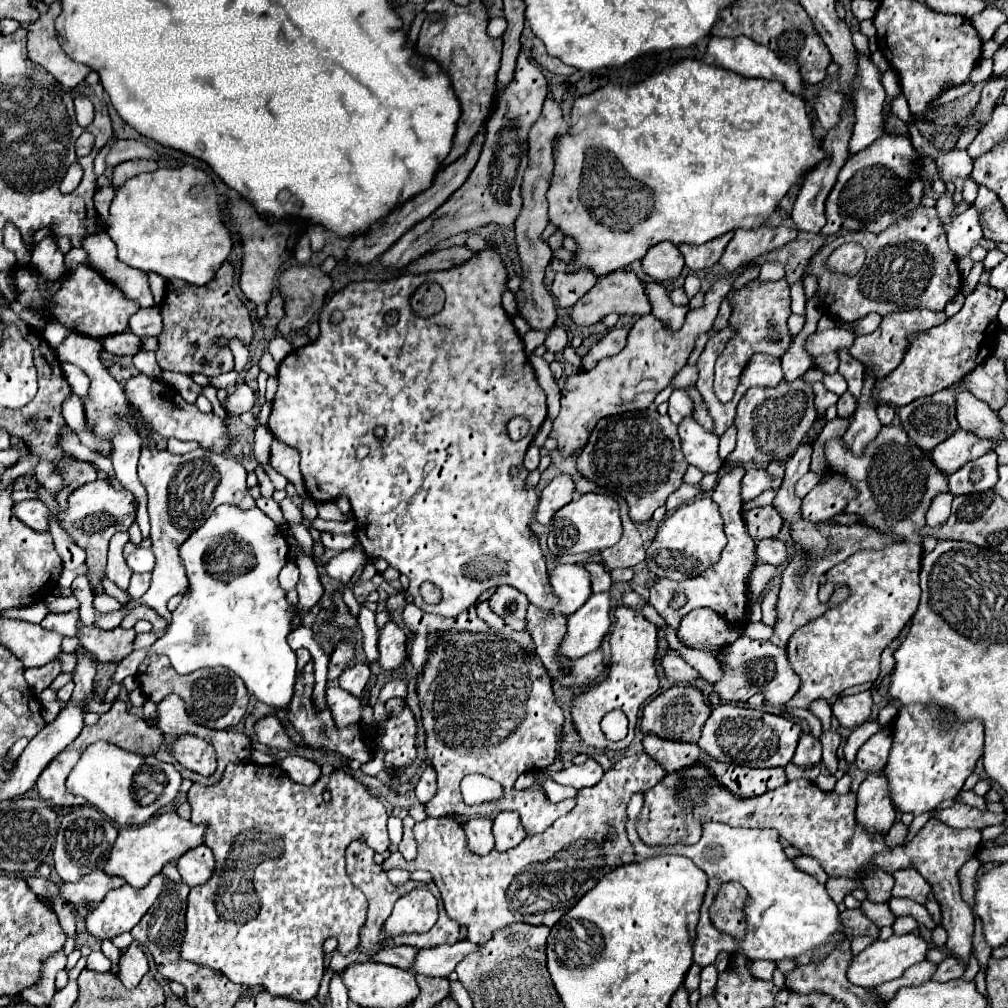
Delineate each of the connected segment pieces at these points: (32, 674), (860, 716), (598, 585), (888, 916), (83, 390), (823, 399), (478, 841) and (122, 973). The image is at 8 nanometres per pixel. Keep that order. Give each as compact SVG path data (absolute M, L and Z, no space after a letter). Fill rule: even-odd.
M60 660L48 662L48 666L32 668L32 670L26 668L24 678L26 678L26 682L30 684L30 688L32 688L34 692L40 692L40 690L48 688L48 686L52 684L52 680L54 680L58 674L60 674Z
M866 690L866 692L854 694L854 696L840 698L832 706L832 712L834 712L834 716L838 718L838 722L842 726L856 728L856 726L860 726L862 722L868 720L868 716L872 712L872 704L874 704L872 702L872 694Z
M586 562L586 570L592 574L592 592L604 592L610 590L610 572L602 562Z
M864 900L860 910L862 910L878 928L882 928L882 926L892 926L892 924L894 924L894 914L890 912L888 904L878 904L878 902L868 902L868 900Z
M62 364L62 370L66 374L68 384L72 386L72 392L76 396L80 396L82 400L86 400L88 394L90 394L90 380L88 380L88 376L80 368L76 368L72 364Z
M820 382L814 384L814 406L816 406L816 412L818 412L818 420L816 422L822 422L824 420L824 412L828 406L832 406L836 402L836 394L832 394L830 390L826 390Z
M472 818L462 824L466 840L468 840L468 850L474 854L488 854L494 848L494 838L492 838L492 820L490 818Z
M130 946L128 952L120 956L118 978L126 988L134 988L142 976L148 972L148 958L138 946Z

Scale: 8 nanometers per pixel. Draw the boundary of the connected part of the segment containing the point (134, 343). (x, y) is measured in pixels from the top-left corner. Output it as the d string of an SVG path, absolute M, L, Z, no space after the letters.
M122 332L104 338L104 350L116 356L136 356L140 352L142 338L132 332Z

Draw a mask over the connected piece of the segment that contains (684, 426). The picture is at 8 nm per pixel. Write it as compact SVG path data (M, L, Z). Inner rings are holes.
M692 414L678 424L678 434L682 440L682 452L692 466L698 466L706 474L722 468L722 460L718 458L718 436L704 430Z

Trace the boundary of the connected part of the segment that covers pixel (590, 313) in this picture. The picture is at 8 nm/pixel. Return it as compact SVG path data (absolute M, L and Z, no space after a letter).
M616 270L614 274L606 274L604 278L598 278L598 282L594 284L592 290L588 290L572 308L572 320L576 324L588 326L588 324L596 324L602 316L606 314L628 314L628 316L644 316L652 312L652 304L644 292L642 282L638 280L638 276L634 272L620 272Z

